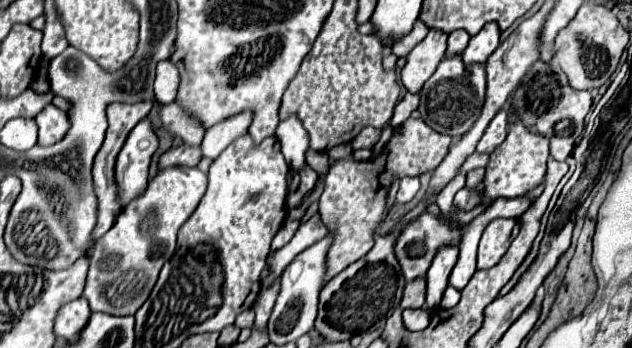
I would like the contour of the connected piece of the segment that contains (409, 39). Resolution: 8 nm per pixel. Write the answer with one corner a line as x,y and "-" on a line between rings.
416,20
416,24
414,24
414,28
406,34
406,36
402,36
398,42
394,42
394,46
392,46
392,54
396,54
398,58
402,58
402,56
406,56
424,36
428,34
428,28
426,26
422,26
420,24
420,20

